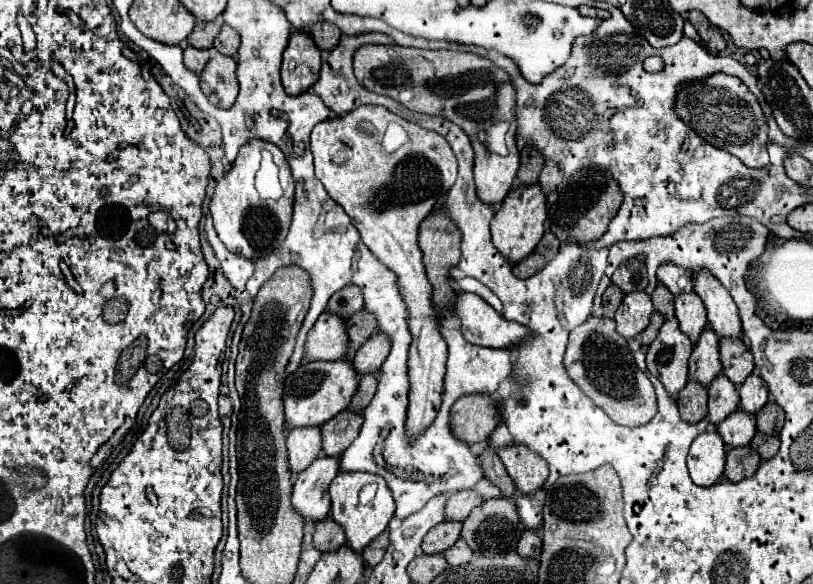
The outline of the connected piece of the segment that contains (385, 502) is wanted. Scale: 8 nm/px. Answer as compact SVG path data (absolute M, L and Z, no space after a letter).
M339 471L339 475L333 479L329 487L329 493L331 493L331 509L333 509L331 517L337 525L343 527L347 537L347 547L351 547L355 553L361 553L373 539L377 539L387 529L395 513L395 503L385 479L373 473Z

